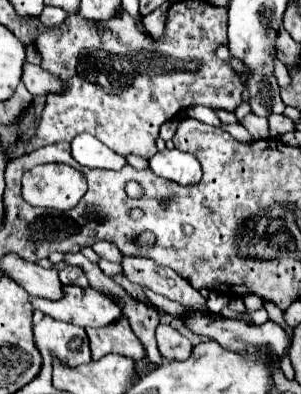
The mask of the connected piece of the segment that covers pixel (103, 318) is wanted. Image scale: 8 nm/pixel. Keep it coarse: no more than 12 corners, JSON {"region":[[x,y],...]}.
{"region":[[65,287],[63,301],[33,309],[79,327],[105,327],[123,311],[93,287]]}

